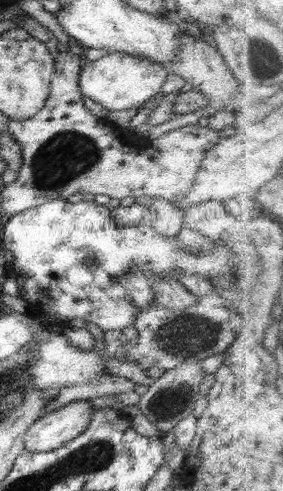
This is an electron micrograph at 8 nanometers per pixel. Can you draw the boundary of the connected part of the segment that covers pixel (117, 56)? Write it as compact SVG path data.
M118 52L108 53L94 61L83 60L79 72L79 89L84 96L92 98L103 109L112 113L140 108L149 98L160 93L168 74L168 68L150 59Z

